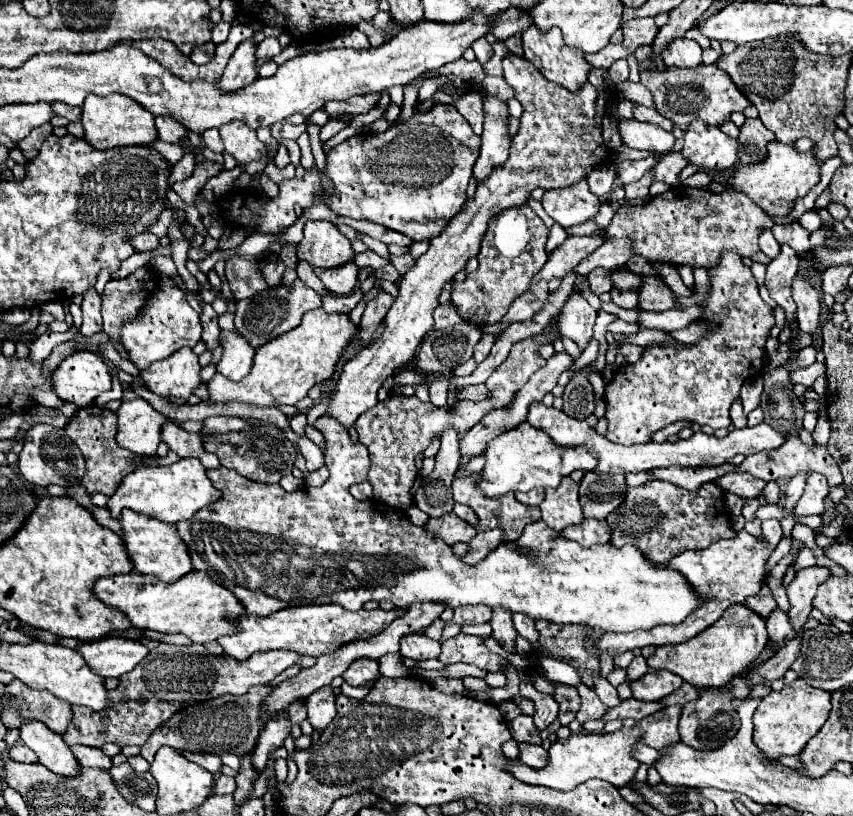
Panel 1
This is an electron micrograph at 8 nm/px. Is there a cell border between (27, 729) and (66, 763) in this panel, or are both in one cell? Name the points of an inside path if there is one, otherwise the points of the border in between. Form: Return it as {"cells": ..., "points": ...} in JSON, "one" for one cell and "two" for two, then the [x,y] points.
{"cells":"one","points":[[38,742]]}

